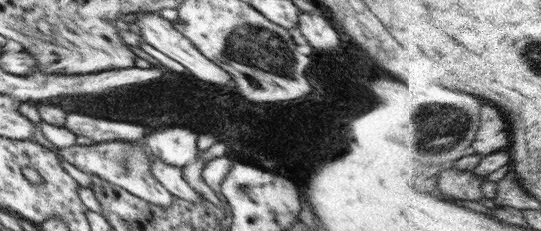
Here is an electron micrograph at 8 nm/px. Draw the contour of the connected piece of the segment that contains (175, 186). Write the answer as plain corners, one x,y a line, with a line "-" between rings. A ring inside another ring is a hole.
160,158
150,162
150,169
155,179
171,192
175,197
184,198
185,201
200,202
198,194
182,177
182,168
165,163

